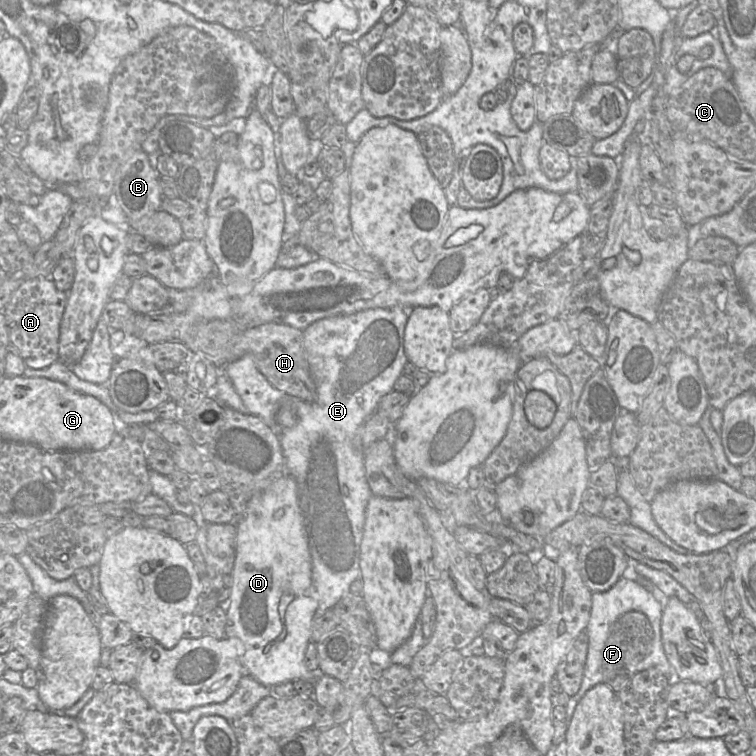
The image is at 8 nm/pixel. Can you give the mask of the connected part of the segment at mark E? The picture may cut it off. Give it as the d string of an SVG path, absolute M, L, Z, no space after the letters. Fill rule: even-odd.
M391 307L391 308L370 308L352 314L336 315L315 321L303 330L304 347L308 356L310 372L316 384L317 397L315 401L308 402L297 397L290 396L285 392L276 389L269 383L266 377L259 371L251 354L245 354L241 358L223 365L225 370L241 397L244 405L247 407L249 414L258 416L267 425L269 425L277 434L282 453L285 459L286 473L294 477L297 483L297 499L299 508L303 518L306 538L309 546L312 561L312 588L318 602L316 614L324 614L325 611L332 609L339 600L350 592L351 583L357 578L361 578L360 569L360 546L363 537L364 524L366 519L366 508L369 499L373 493L370 489L366 478L366 470L364 464L364 451L360 440L360 430L366 420L376 411L381 399L394 390L394 384L397 378L403 374L404 365L408 359L404 352L404 331L408 320L408 310L412 308ZM281 406L289 406L296 414L298 421L293 427L287 428L279 426L275 420L277 411Z

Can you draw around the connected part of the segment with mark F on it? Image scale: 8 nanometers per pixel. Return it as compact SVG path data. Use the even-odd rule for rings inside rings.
M621 577L610 589L592 593L590 619L586 627L589 637L588 653L579 691L570 697L566 708L567 725L584 694L604 682L618 693L636 672L650 667L659 669L668 679L670 663L661 640L663 607L646 588L634 580Z

